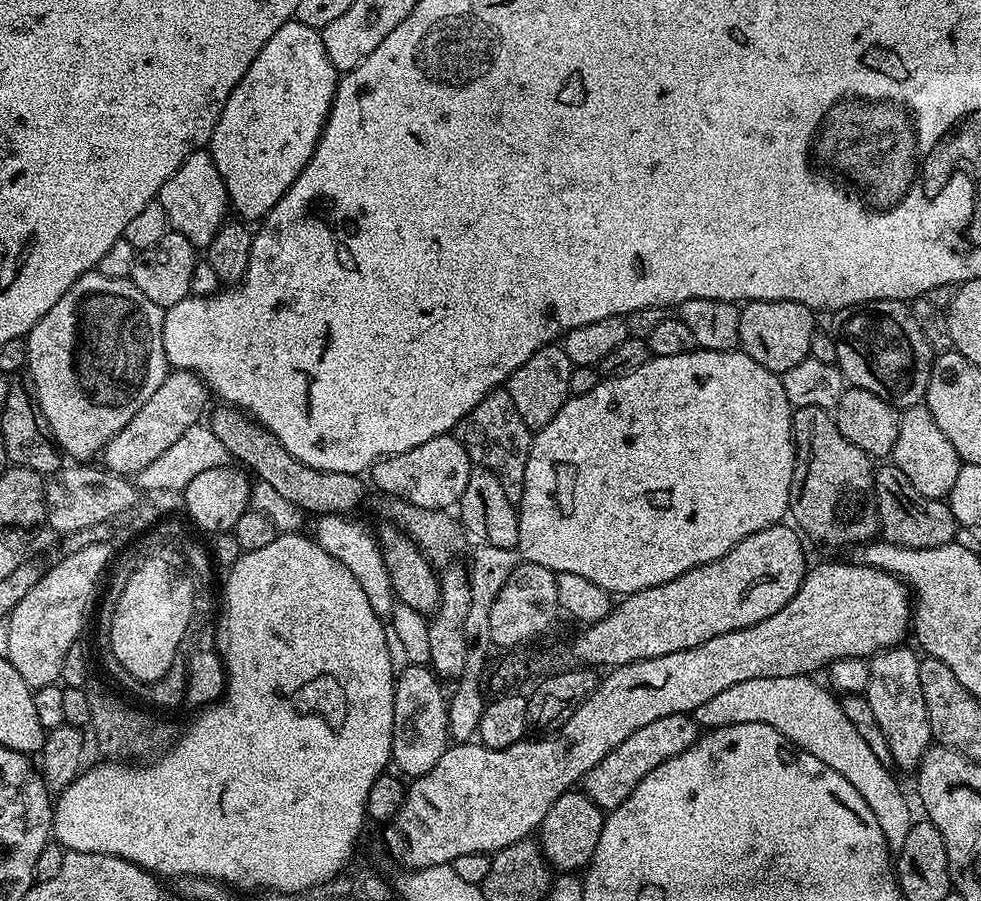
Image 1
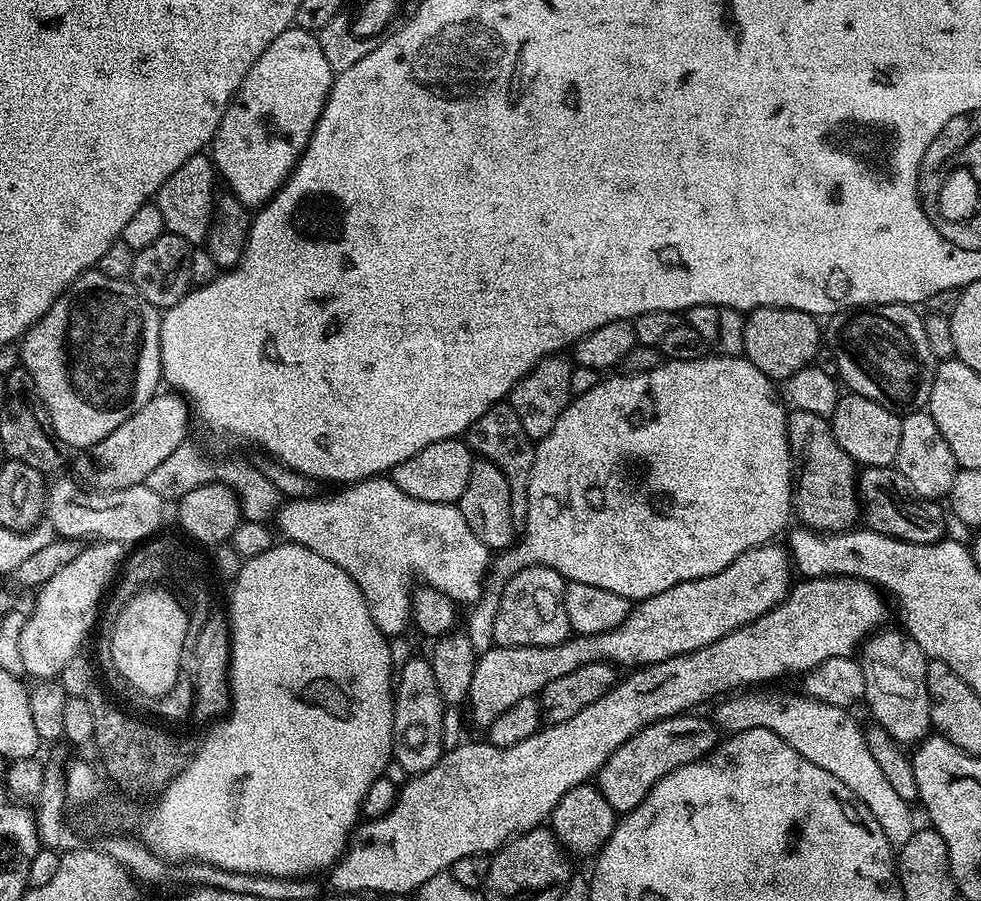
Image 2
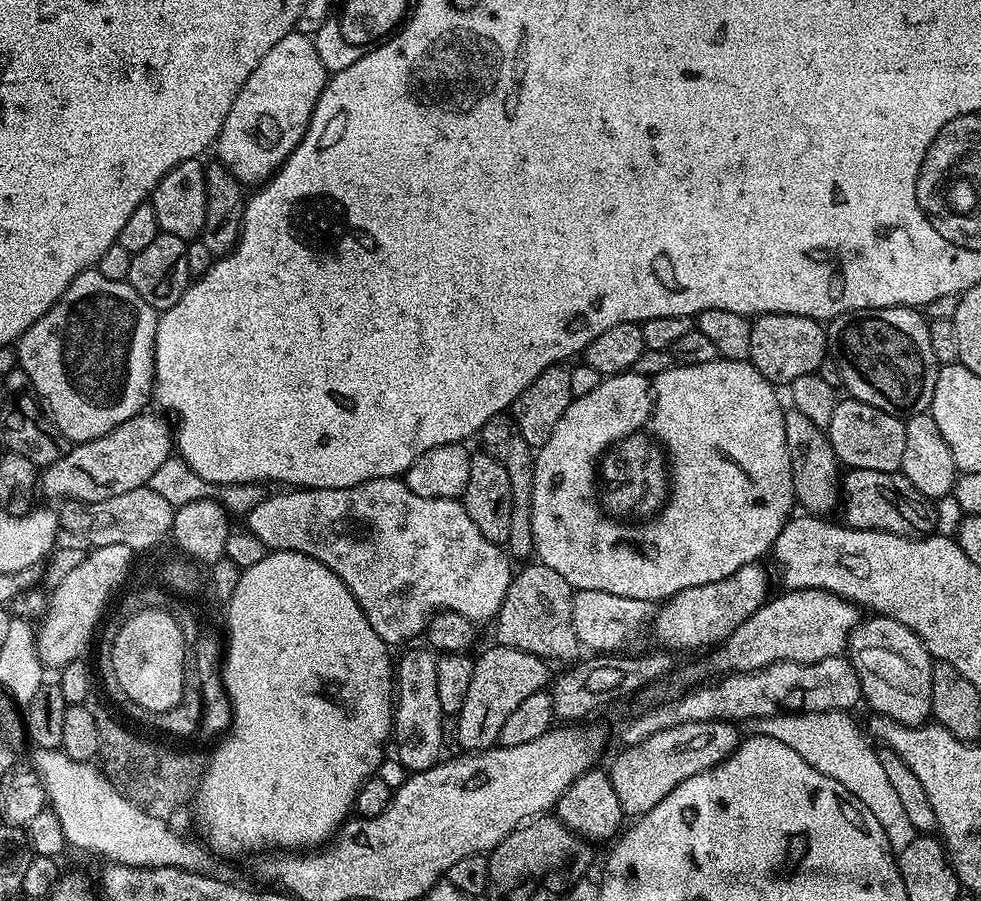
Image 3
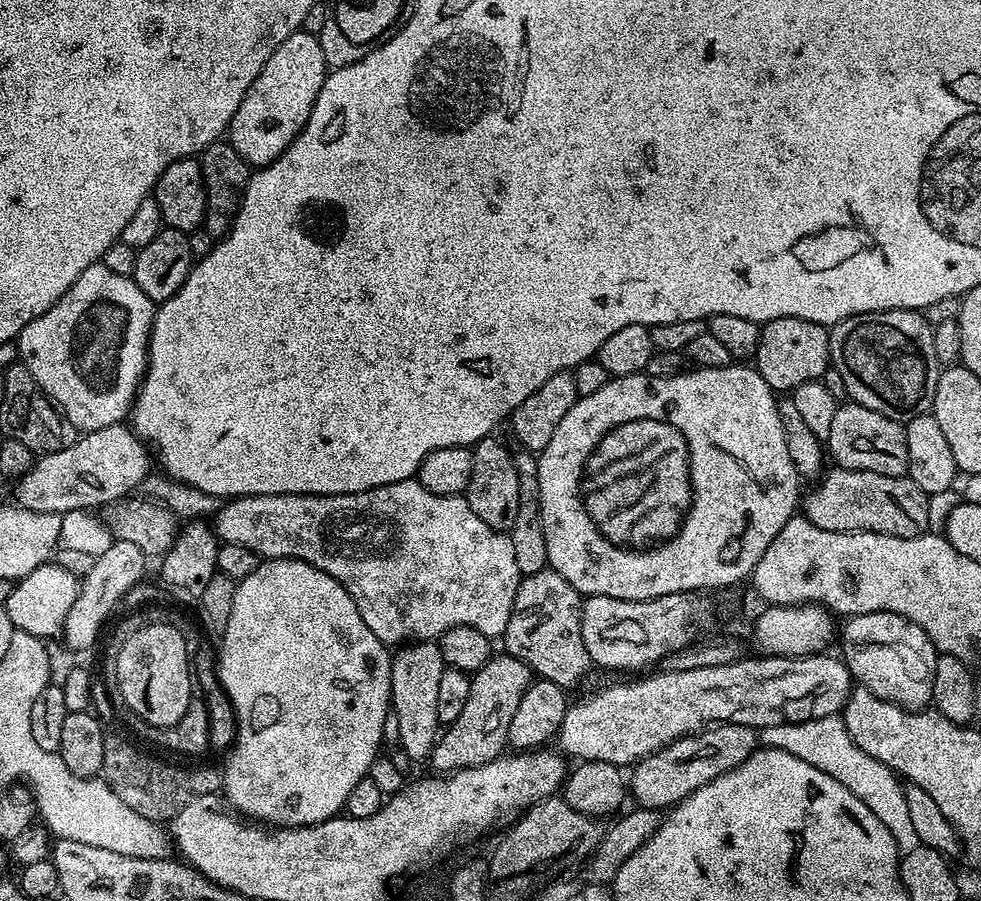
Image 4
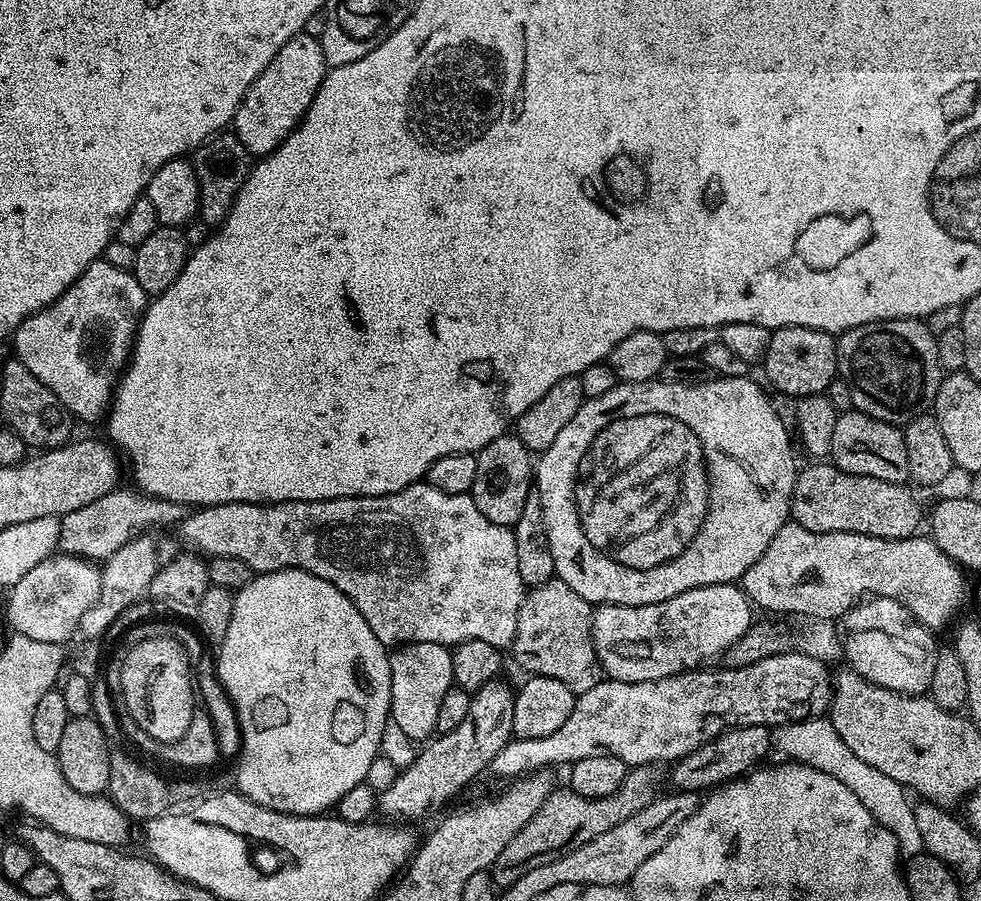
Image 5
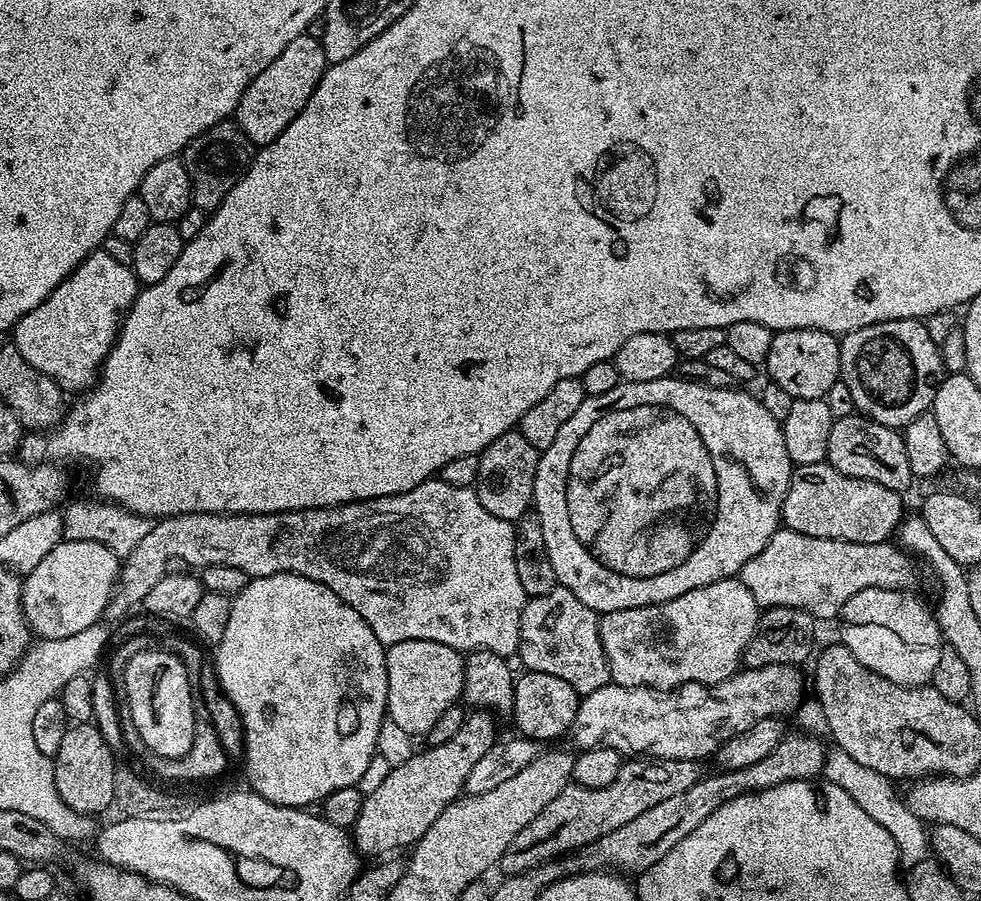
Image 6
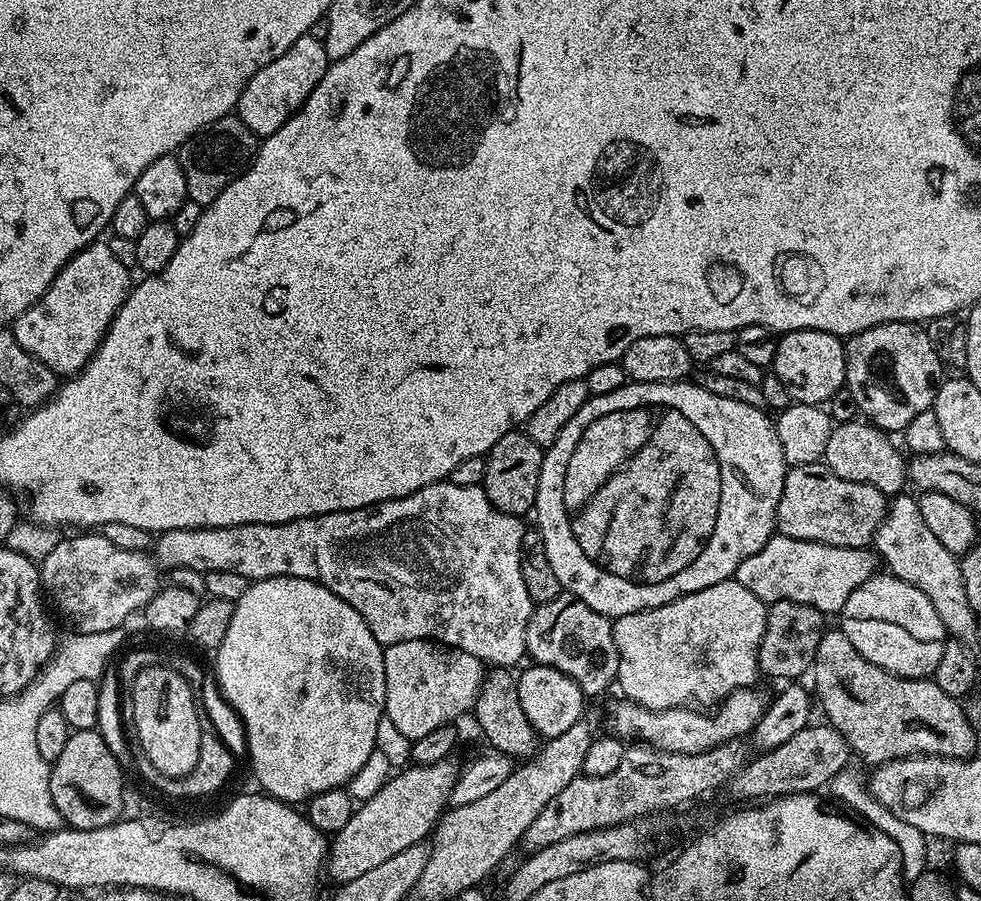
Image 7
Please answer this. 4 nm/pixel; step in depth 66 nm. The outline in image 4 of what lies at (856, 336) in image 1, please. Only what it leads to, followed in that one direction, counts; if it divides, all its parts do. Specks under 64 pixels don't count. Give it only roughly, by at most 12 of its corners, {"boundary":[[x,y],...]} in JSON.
{"boundary":[[910,308],[831,325],[848,400],[907,422],[932,407],[933,325]]}

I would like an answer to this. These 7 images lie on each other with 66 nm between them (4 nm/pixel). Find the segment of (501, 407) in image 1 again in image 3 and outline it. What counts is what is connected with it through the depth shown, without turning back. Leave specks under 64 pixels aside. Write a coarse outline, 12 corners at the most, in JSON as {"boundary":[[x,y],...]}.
{"boundary":[[511,415],[490,418],[478,433],[512,483],[513,561],[535,553],[534,450]]}

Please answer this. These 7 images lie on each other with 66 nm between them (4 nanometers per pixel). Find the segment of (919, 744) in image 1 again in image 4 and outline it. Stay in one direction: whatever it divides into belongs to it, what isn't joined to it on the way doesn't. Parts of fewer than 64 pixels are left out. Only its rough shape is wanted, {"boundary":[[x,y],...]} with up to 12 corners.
{"boundary":[[889,612],[845,619],[842,659],[886,702],[932,704],[937,650]]}

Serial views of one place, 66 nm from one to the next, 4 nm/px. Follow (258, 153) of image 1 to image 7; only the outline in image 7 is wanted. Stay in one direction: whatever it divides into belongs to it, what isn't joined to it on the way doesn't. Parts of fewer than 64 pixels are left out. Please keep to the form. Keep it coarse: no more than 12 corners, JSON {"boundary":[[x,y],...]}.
{"boundary":[[298,38],[246,82],[235,115],[258,138],[310,98],[329,63]]}

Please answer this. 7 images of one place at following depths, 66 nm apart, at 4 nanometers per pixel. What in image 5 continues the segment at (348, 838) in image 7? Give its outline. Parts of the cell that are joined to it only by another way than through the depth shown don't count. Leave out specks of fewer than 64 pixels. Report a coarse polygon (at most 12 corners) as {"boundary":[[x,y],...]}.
{"boundary":[[513,685],[473,691],[379,793],[378,812],[416,820],[456,795],[513,739]]}

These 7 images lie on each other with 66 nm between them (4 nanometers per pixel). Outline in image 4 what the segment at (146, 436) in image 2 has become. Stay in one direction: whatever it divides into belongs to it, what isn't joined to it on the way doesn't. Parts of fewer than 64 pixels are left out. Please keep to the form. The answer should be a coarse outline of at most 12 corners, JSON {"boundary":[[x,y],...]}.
{"boundary":[[127,423],[77,435],[15,481],[26,511],[100,510],[154,460]]}

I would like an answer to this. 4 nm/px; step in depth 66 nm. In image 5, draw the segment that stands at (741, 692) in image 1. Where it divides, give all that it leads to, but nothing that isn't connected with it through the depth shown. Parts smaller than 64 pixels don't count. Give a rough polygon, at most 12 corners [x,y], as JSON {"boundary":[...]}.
{"boundary":[[831,719],[771,729],[785,761],[838,778],[890,830],[924,851],[904,785],[862,762]]}

